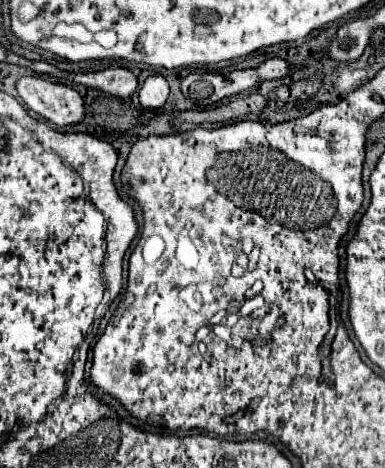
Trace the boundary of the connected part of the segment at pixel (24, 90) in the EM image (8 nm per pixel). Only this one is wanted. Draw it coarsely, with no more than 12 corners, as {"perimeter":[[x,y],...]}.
{"perimeter":[[21,77],[29,109],[63,127],[85,115],[81,95],[63,83]]}

